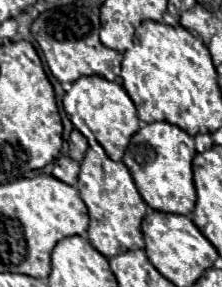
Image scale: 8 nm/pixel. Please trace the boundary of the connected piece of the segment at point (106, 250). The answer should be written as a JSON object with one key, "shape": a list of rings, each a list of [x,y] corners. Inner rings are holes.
{"shape":[[[91,133],[87,135],[87,139],[89,139],[89,149],[81,163],[77,189],[89,209],[89,217],[91,217],[89,241],[91,241],[91,245],[107,259],[111,259],[119,253],[125,253],[125,251],[145,249],[141,221],[147,213],[147,203],[141,199],[125,163],[111,161]]]}

